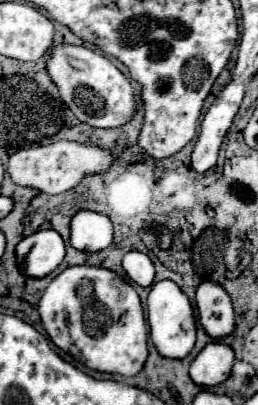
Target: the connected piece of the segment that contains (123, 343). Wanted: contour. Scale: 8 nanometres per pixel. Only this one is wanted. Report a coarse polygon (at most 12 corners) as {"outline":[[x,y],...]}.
{"outline":[[67,267],[37,309],[51,341],[135,375],[147,323],[115,271]]}

